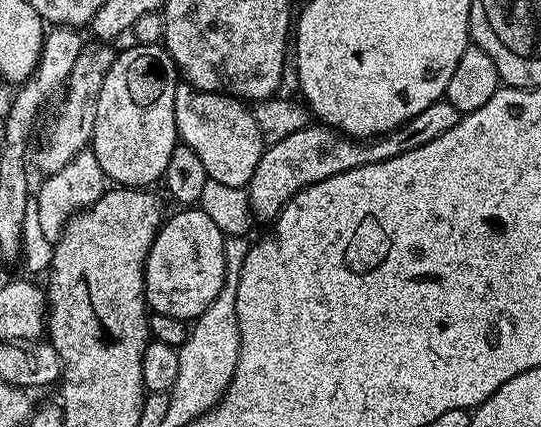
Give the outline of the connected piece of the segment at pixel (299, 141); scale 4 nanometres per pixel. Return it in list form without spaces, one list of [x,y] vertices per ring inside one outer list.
[[[443,100],[424,108],[420,116],[412,116],[412,120],[397,130],[365,140],[352,138],[325,124],[308,124],[300,128],[300,132],[292,132],[292,136],[280,140],[280,144],[272,144],[263,149],[250,177],[250,211],[259,223],[273,223],[278,213],[290,202],[290,197],[305,186],[315,186],[320,180],[328,180],[328,176],[343,174],[370,162],[383,162],[392,156],[412,152],[412,148],[420,148],[420,144],[428,144],[428,140],[436,140],[436,136],[448,132],[448,128],[452,128],[459,117],[458,109],[451,102]]]

